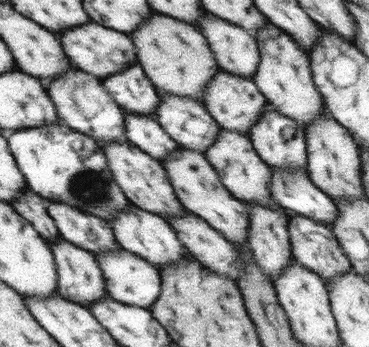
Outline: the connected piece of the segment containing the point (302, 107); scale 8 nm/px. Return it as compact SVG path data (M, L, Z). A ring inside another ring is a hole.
M270 21L265 24L265 27L258 29L254 35L261 59L251 79L267 98L267 102L286 118L306 127L316 118L324 116L325 101L314 84L309 56L299 42Z

